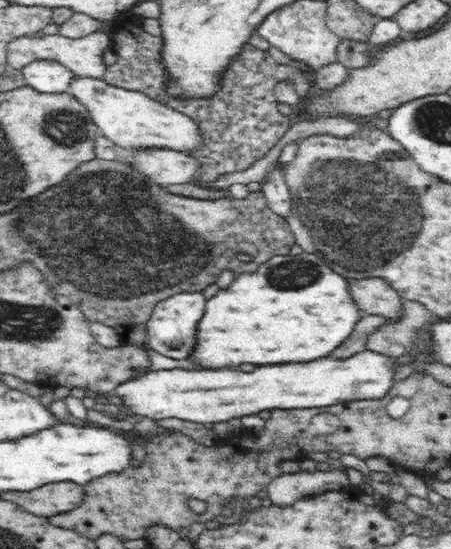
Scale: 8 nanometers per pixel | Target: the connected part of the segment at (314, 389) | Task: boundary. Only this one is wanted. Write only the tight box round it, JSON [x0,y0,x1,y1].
[111,351,396,425]

